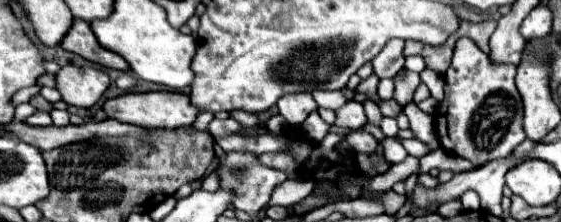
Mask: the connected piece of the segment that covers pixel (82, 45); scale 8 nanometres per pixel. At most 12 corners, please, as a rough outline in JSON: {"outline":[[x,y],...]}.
{"outline":[[75,19],[61,41],[65,51],[101,67],[129,71],[121,55],[97,41],[87,21]]}

